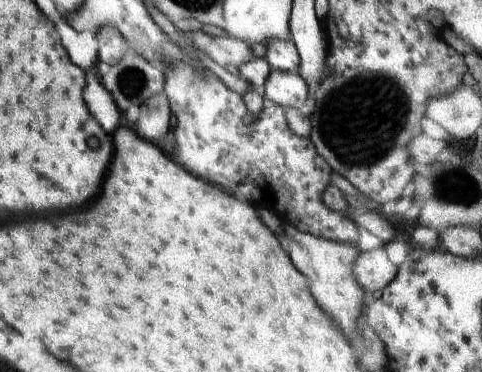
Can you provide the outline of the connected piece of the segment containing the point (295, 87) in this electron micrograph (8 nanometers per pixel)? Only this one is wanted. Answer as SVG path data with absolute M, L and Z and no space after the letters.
M272 70L263 87L264 97L282 108L298 108L309 95L308 83L298 74Z

